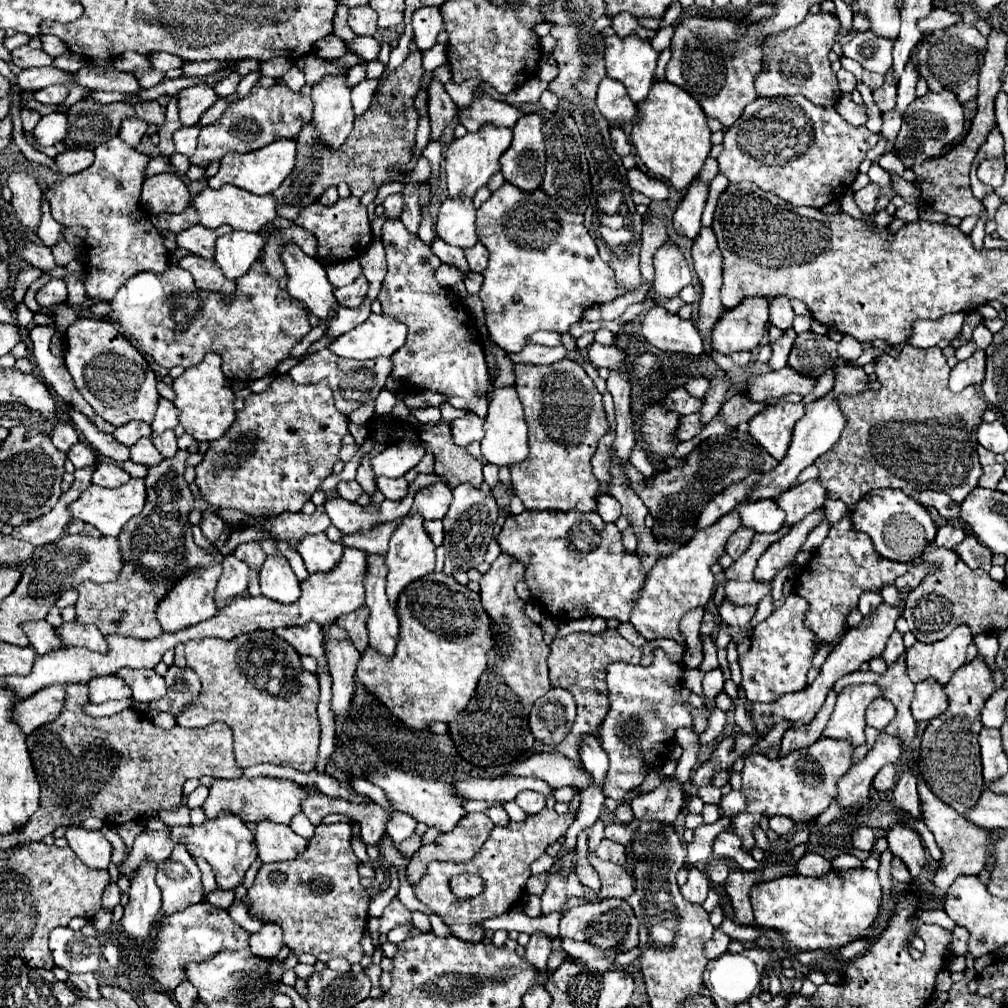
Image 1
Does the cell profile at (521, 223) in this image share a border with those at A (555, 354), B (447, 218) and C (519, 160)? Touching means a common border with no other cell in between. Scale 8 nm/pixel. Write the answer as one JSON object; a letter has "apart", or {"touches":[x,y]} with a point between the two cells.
{"A":{"touches":[518,352]},"B":{"touches":[475,225]},"C":{"touches":[520,189]}}

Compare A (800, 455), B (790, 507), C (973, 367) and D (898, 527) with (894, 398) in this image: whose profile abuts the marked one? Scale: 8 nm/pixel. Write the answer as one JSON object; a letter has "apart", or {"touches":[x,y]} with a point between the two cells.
{"A":{"touches":[840,433]},"B":{"touches":[824,486]},"C":{"touches":[962,389]},"D":{"touches":[883,488]}}

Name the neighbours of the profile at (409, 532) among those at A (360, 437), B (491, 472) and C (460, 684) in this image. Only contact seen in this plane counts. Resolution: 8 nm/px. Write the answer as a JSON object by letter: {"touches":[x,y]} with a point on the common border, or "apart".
{"A":"apart","B":"apart","C":{"touches":[409,584]}}

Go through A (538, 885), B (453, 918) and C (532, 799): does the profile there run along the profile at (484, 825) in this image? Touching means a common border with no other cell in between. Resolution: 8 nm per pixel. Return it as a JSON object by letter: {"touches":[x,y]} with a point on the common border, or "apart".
{"A":"apart","B":{"touches":[454,861]},"C":"apart"}

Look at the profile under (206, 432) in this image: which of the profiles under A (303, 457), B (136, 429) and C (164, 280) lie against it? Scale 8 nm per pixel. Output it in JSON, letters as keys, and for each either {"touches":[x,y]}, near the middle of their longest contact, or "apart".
{"A":{"touches":[227,429]},"B":"apart","C":{"touches":[221,364]}}

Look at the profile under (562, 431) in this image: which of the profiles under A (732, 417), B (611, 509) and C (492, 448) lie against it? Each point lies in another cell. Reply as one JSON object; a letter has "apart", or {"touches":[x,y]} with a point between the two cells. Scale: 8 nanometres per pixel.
{"A":"apart","B":{"touches":[596,501]},"C":{"touches":[526,426]}}

